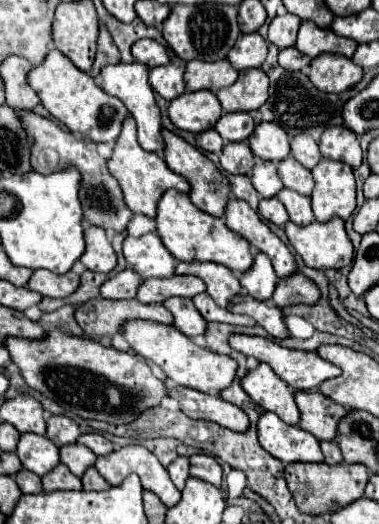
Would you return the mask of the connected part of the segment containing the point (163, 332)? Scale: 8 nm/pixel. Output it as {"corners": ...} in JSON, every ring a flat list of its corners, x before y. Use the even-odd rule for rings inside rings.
{"corners":[[133,320,121,326,121,336,129,342,131,350,145,358,151,364,157,364,167,378,171,378,179,386,195,388,207,394,219,394,223,388,227,388,237,370,237,362,233,358,227,358,223,354,215,354,207,348,201,348,193,344,183,332,179,332,175,326,147,322,147,320]]}

